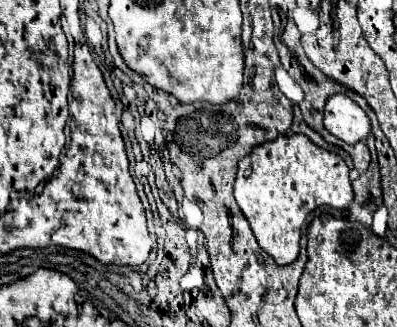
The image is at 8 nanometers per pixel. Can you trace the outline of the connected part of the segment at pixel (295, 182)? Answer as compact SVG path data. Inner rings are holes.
M280 134L276 140L256 146L238 162L234 182L236 202L258 244L276 260L276 264L292 264L298 258L304 220L318 206L330 204L338 210L350 206L354 194L348 172L344 158L318 148L304 134Z

